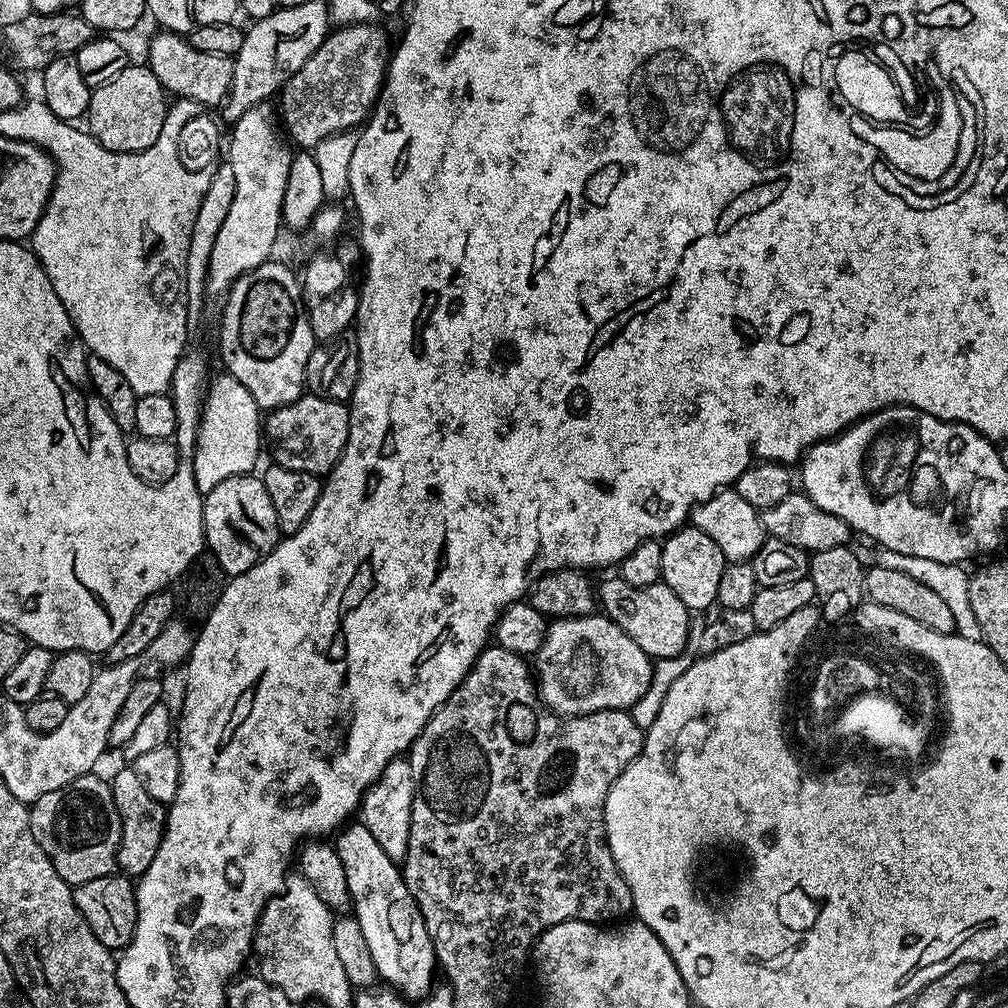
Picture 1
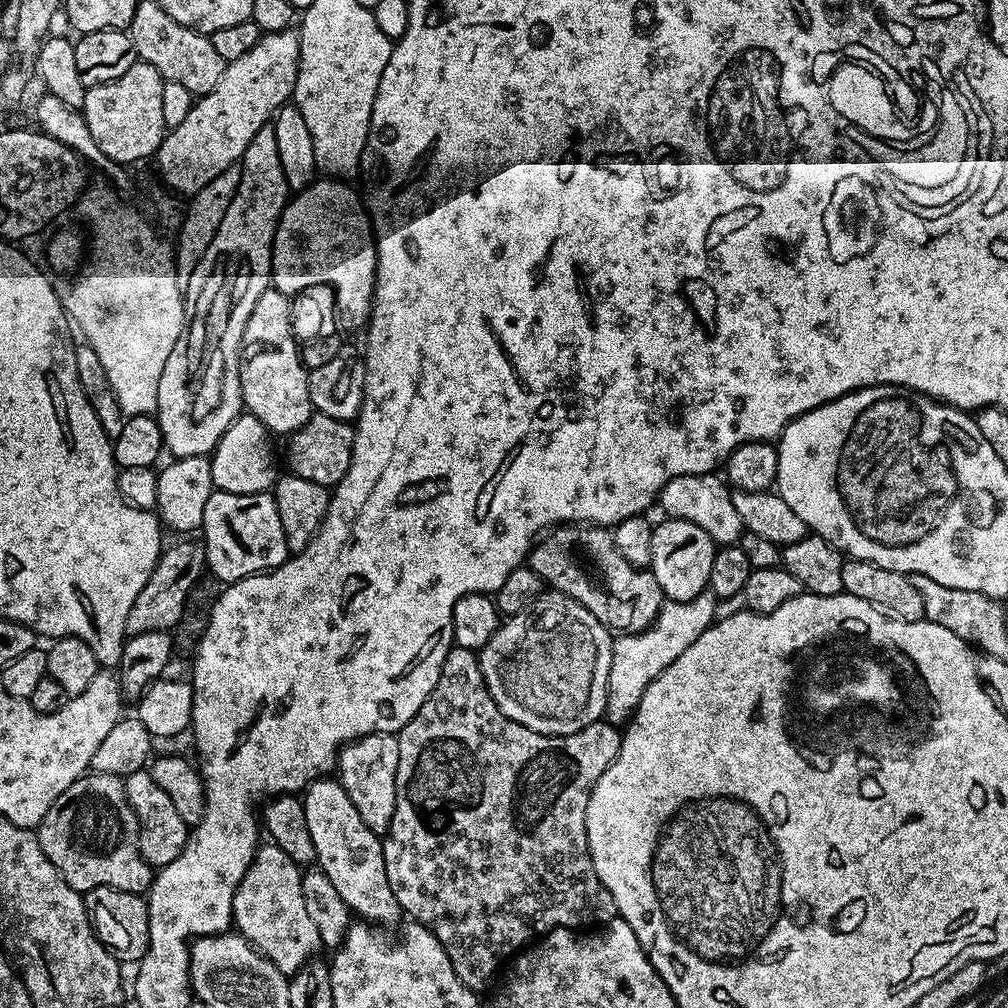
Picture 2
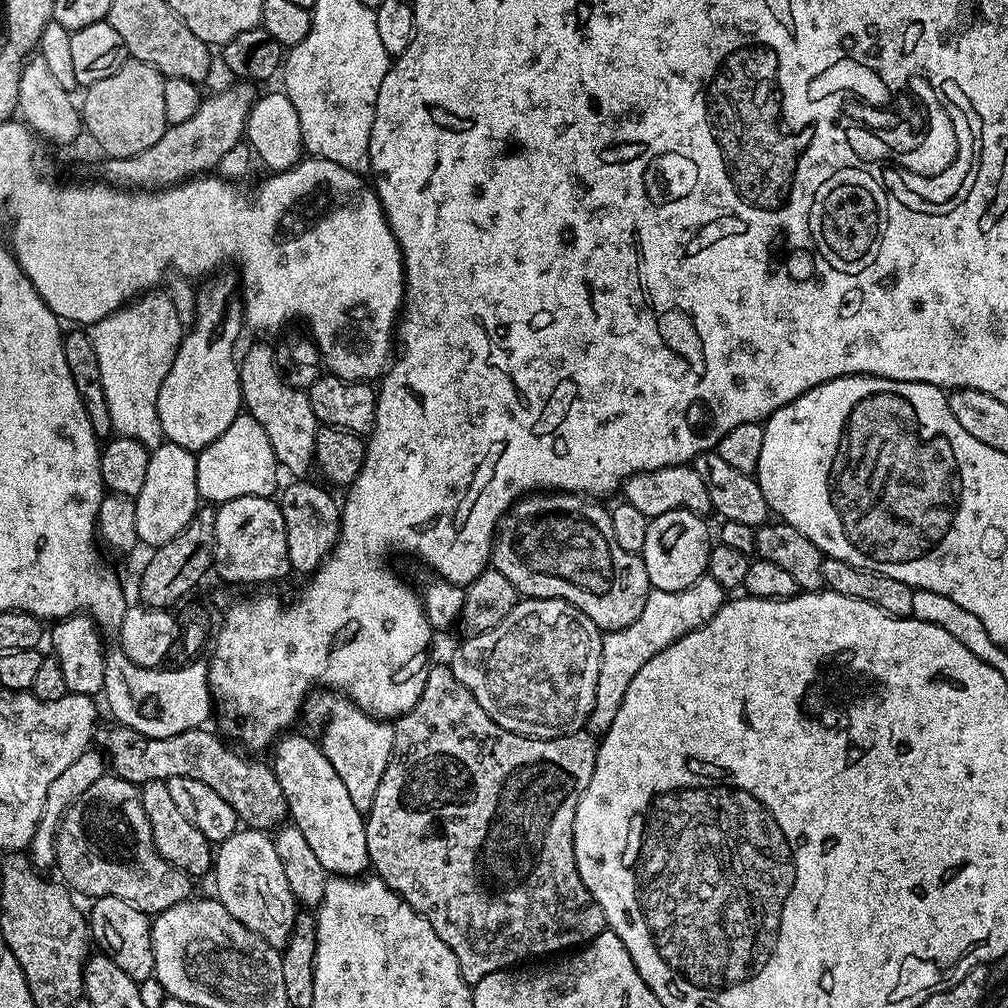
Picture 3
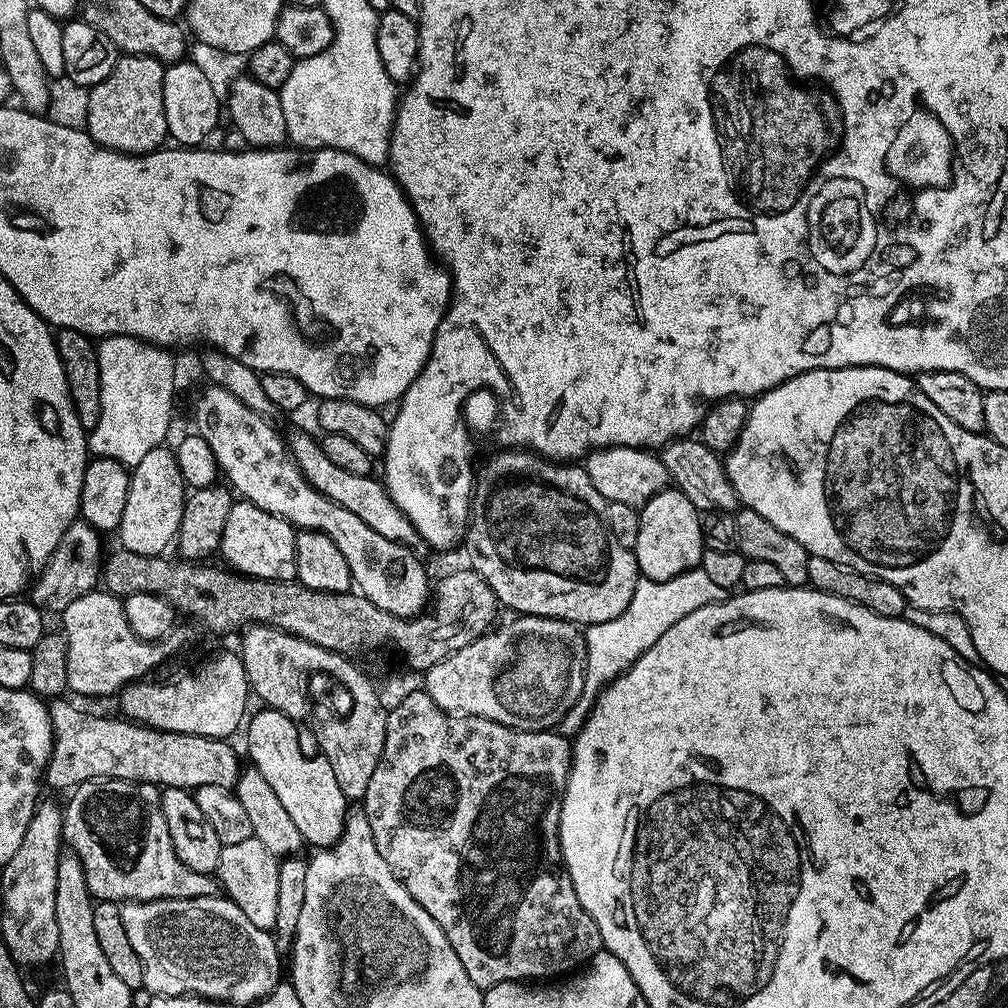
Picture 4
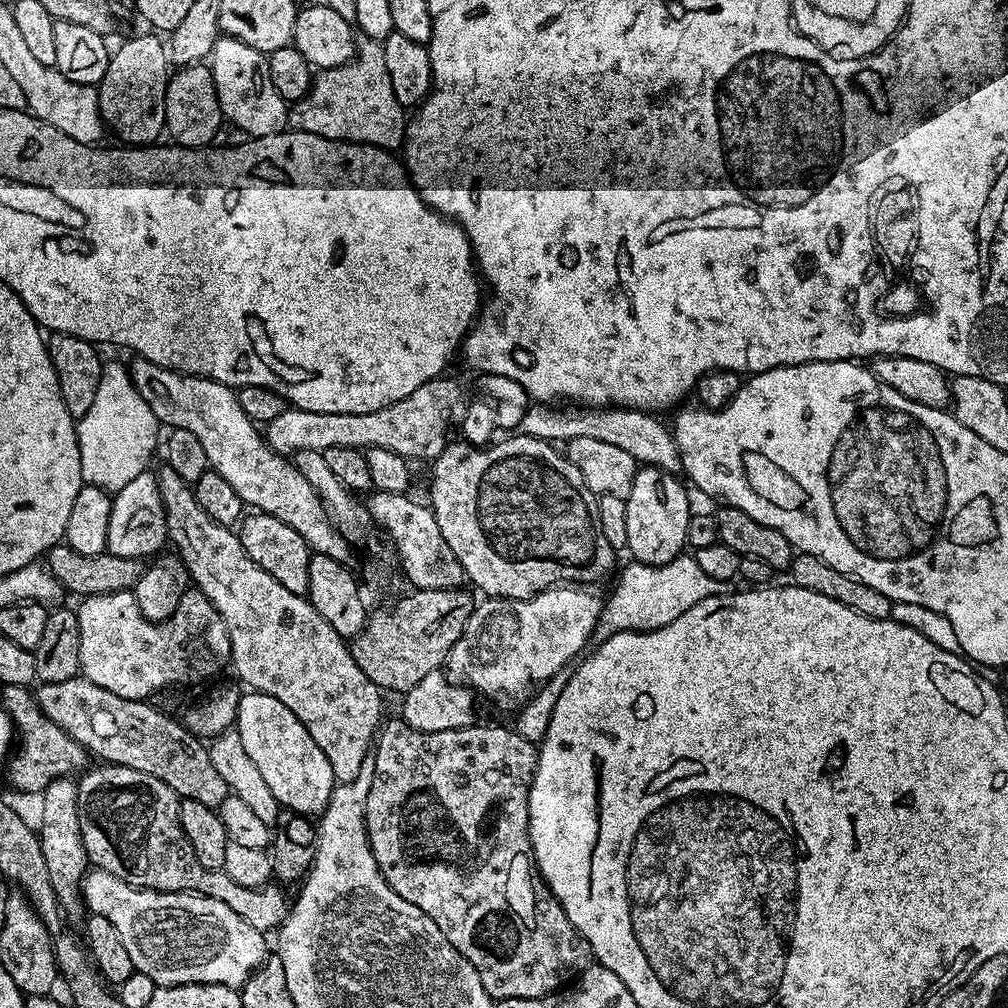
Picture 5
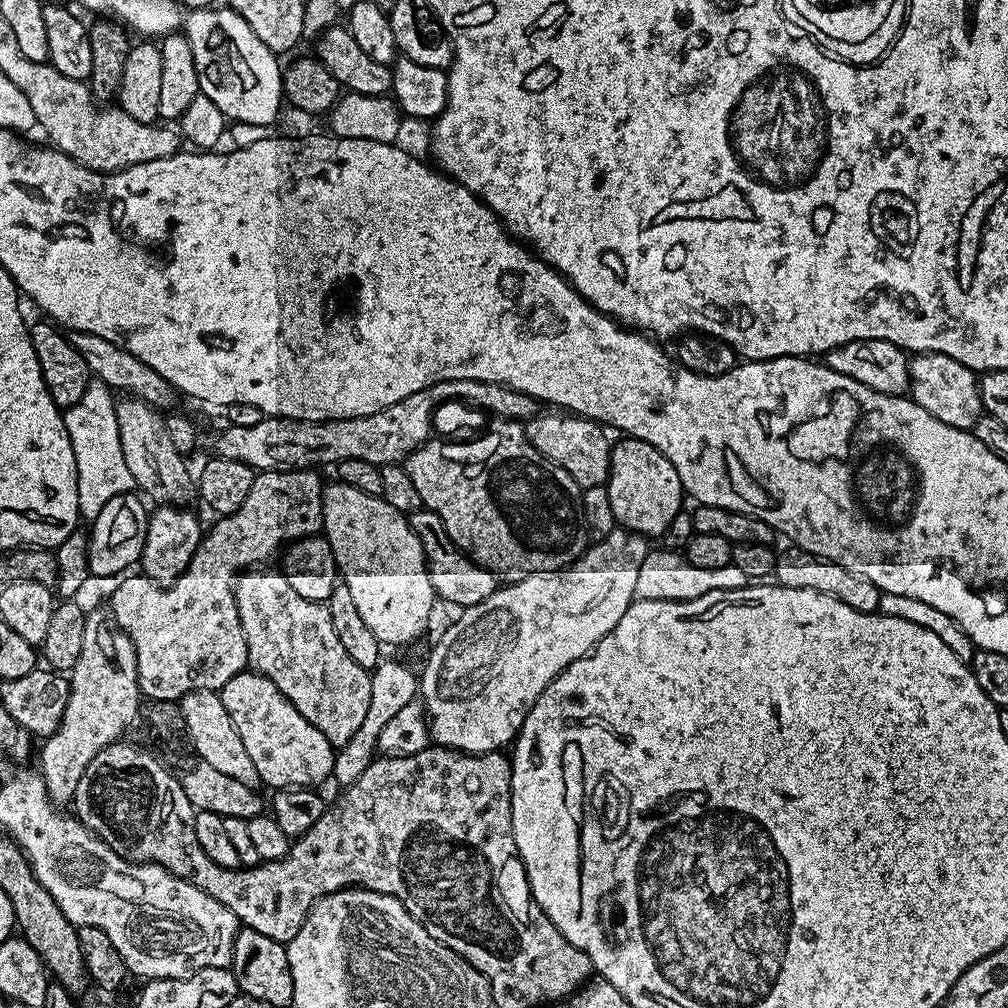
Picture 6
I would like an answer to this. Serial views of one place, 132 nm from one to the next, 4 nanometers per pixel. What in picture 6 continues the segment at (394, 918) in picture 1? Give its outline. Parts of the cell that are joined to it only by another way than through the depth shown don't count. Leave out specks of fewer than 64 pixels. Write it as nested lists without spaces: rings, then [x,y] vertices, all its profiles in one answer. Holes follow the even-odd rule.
[[[245,670],[230,678],[219,693],[230,722],[234,722],[234,730],[238,730],[238,738],[242,738],[242,746],[246,746],[246,754],[254,761],[261,785],[269,784],[272,790],[308,790],[332,776],[334,745],[322,730],[298,714],[270,678]]]

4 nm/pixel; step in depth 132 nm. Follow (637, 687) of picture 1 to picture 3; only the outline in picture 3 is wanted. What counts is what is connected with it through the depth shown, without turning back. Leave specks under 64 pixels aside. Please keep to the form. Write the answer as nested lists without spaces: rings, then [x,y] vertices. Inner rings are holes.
[[[520,598],[517,599],[514,610],[510,610],[510,614],[506,614],[506,618],[502,618],[502,622],[498,622],[498,626],[485,632],[469,635],[464,639],[468,640],[461,642],[460,649],[453,654],[452,660],[450,659],[452,673],[454,678],[458,678],[458,682],[462,682],[462,686],[466,686],[466,690],[470,690],[470,694],[474,694],[474,698],[478,698],[478,706],[482,706],[482,710],[486,710],[486,714],[490,714],[490,718],[494,718],[494,722],[498,722],[498,726],[523,736],[536,736],[539,740],[549,740],[559,736],[569,736],[570,733],[579,732],[587,725],[588,715],[594,706],[594,690],[598,686],[598,666],[602,662],[604,638],[602,630],[590,618],[586,618],[586,614],[582,614],[582,610],[578,610],[570,602],[558,598],[538,598],[537,600]]]

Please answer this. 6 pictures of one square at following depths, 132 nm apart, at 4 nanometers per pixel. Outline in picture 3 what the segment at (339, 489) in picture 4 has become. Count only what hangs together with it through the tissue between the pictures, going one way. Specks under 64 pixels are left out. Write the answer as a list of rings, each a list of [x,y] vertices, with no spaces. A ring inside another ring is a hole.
[[[256,344],[248,353],[243,353],[240,365],[240,399],[246,412],[258,420],[266,432],[279,467],[285,473],[293,472],[296,478],[304,478],[314,468],[316,455],[316,429],[318,421],[310,410],[307,391],[288,384],[282,368],[276,365],[276,356],[268,344]]]

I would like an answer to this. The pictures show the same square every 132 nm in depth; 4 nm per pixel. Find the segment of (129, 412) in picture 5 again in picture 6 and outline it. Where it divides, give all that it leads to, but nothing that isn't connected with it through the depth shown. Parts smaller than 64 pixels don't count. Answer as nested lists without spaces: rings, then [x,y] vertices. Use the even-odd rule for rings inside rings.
[[[92,378],[86,386],[86,394],[82,394],[82,398],[78,398],[78,402],[63,413],[78,474],[78,506],[81,517],[88,522],[95,519],[106,502],[116,495],[131,493],[134,488],[126,458],[122,458],[116,402],[113,389],[106,387],[101,380]]]

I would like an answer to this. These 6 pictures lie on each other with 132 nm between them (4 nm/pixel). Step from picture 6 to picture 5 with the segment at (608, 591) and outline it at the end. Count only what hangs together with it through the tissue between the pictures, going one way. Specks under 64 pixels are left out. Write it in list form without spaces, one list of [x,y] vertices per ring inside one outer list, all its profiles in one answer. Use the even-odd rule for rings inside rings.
[[[557,586],[548,588],[529,600],[481,599],[481,604],[479,601],[473,607],[458,642],[454,642],[448,652],[447,675],[455,683],[467,686],[473,693],[481,692],[492,700],[523,701],[533,691],[534,686],[569,667],[585,651],[584,643],[590,638],[593,639],[605,601],[602,596],[600,600],[599,594],[592,591],[596,590],[588,586]]]

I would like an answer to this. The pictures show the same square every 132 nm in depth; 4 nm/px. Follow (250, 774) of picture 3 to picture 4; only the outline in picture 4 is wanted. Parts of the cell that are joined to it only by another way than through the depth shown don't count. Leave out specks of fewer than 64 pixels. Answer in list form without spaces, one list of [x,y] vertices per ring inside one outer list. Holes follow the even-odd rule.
[[[56,698],[48,704],[52,719],[52,756],[46,769],[46,784],[52,788],[74,790],[87,780],[125,780],[154,784],[161,789],[195,790],[203,784],[235,789],[242,763],[227,739],[215,740],[198,734],[161,732],[126,718],[110,720],[91,716],[75,708],[68,698]]]

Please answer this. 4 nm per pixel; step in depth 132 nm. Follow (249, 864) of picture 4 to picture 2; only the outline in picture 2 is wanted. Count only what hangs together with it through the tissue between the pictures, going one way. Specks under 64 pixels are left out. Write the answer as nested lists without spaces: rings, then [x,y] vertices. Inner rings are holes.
[[[264,842],[257,847],[256,856],[246,870],[232,903],[232,923],[239,935],[247,938],[249,944],[260,952],[284,976],[292,976],[306,961],[321,951],[322,945],[318,938],[318,926],[309,918],[306,911],[306,901],[302,899],[302,868],[295,864],[277,844]]]

